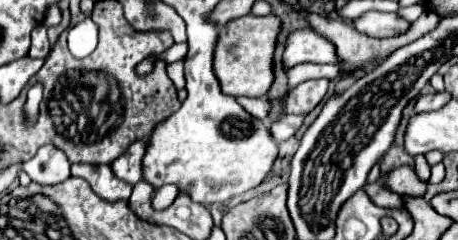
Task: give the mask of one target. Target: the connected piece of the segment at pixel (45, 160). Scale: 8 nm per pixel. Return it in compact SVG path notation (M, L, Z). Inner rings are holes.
M43 145L33 159L23 163L23 171L31 177L31 181L41 185L55 185L71 177L67 155L55 145Z

